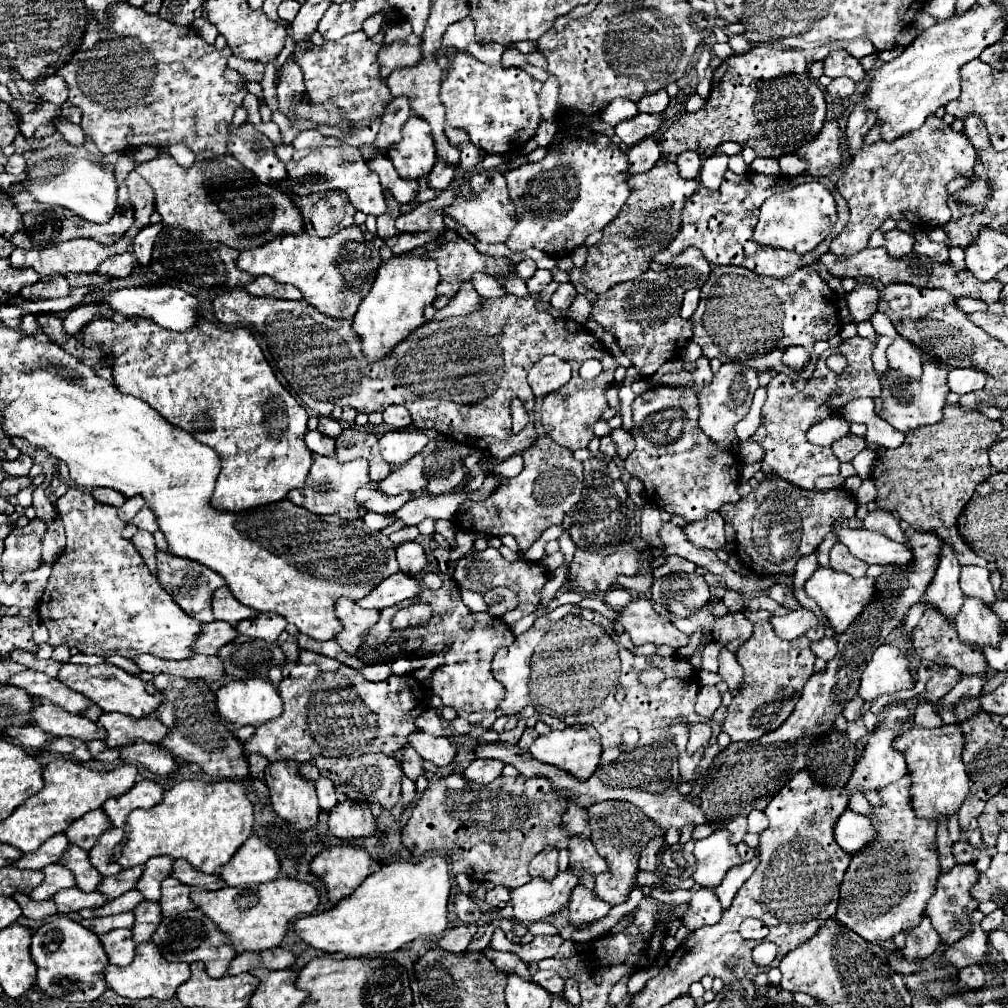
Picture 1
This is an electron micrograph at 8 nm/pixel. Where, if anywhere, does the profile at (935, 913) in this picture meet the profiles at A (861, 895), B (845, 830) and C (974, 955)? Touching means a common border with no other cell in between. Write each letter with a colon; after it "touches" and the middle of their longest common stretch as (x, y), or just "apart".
A: touches (932, 893)
B: apart
C: touches (956, 941)

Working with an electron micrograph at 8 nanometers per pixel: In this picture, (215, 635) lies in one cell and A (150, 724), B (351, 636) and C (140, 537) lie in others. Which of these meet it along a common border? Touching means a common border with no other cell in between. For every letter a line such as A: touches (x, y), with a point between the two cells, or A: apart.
A: apart
B: apart
C: apart

